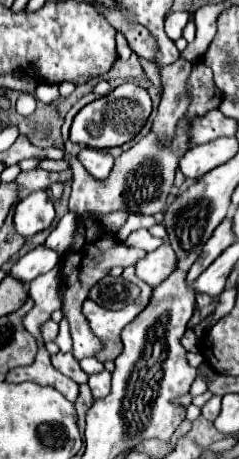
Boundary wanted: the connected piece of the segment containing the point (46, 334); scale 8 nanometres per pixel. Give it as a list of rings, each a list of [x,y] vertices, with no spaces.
[[[45,321],[43,325],[41,325],[41,335],[43,335],[43,341],[45,343],[49,343],[49,341],[53,341],[53,337],[57,337],[57,333],[59,333],[59,325],[55,323],[55,321]]]

